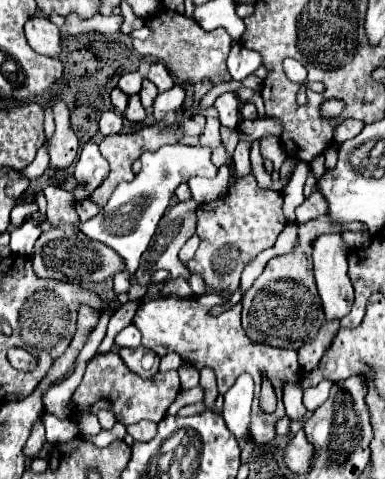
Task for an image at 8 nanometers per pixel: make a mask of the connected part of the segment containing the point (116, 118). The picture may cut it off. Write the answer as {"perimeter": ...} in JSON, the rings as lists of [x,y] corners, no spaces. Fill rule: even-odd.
{"perimeter":[[[107,110],[101,114],[101,120],[99,120],[99,130],[101,134],[109,136],[109,134],[117,134],[121,130],[121,114],[113,112],[113,110]]]}

